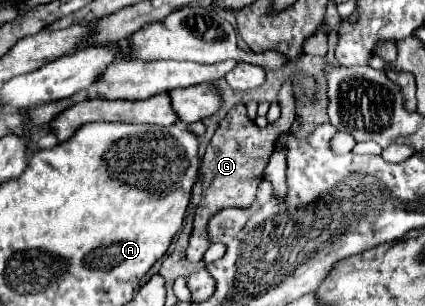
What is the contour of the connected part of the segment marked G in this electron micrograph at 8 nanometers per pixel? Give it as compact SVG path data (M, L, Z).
M286 82L278 94L280 100L280 108L282 108L282 116L280 120L269 123L265 128L260 128L246 116L246 106L238 104L234 106L228 116L220 122L218 130L214 132L214 136L210 138L208 146L206 146L206 154L202 158L202 202L196 208L196 216L194 216L194 230L190 236L190 246L186 250L186 258L190 262L200 262L204 252L210 246L210 238L208 238L208 220L224 210L224 208L246 208L250 206L250 202L254 200L256 188L262 180L264 168L268 164L270 154L274 152L274 138L278 138L278 134L290 130L292 122L294 122L294 96L292 96L292 84Z

